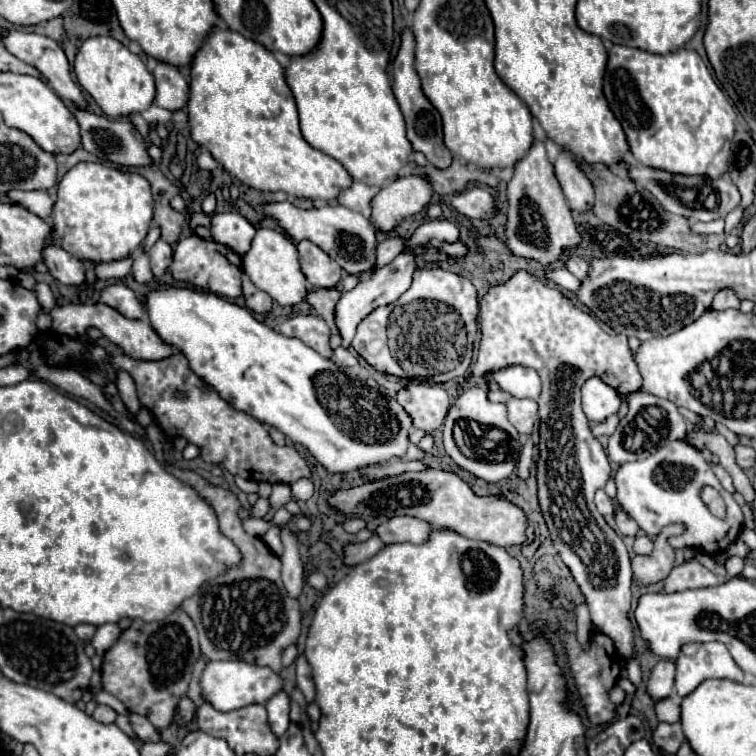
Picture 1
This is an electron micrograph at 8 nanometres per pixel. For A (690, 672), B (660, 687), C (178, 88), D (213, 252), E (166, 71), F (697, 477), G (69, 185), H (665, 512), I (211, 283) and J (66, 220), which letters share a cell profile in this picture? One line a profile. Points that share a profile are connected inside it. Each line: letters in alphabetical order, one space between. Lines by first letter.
A
B
C E
D I
F H
G J

